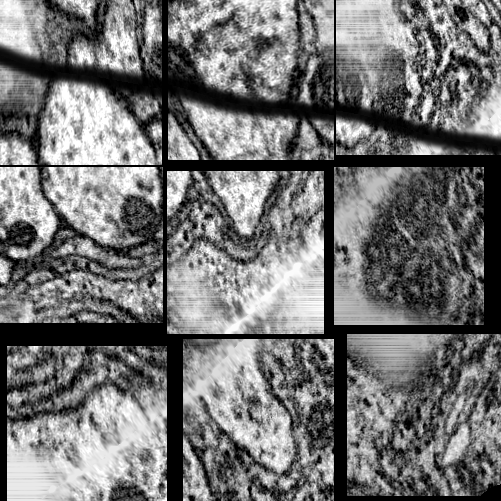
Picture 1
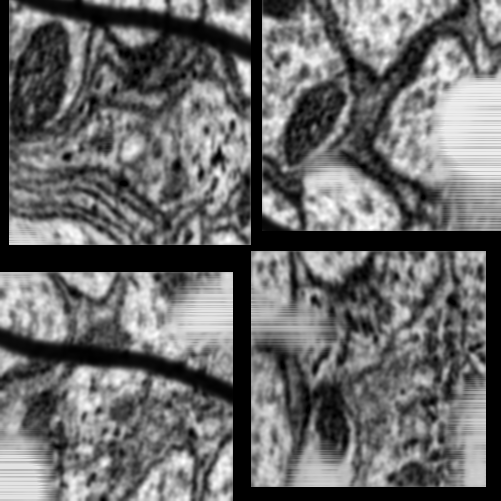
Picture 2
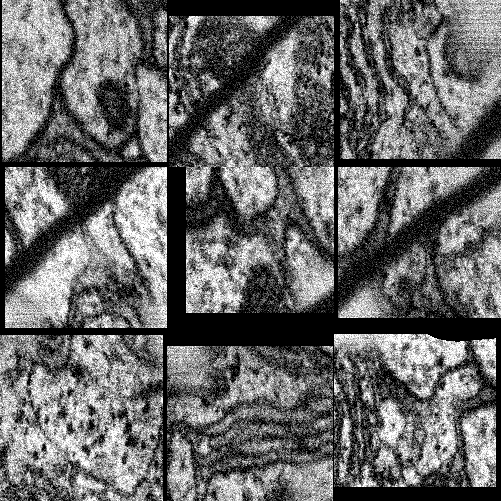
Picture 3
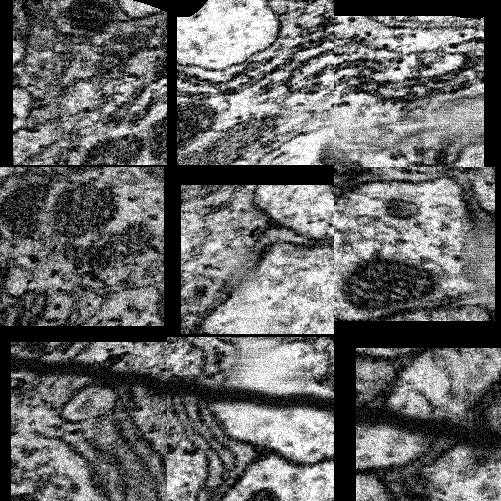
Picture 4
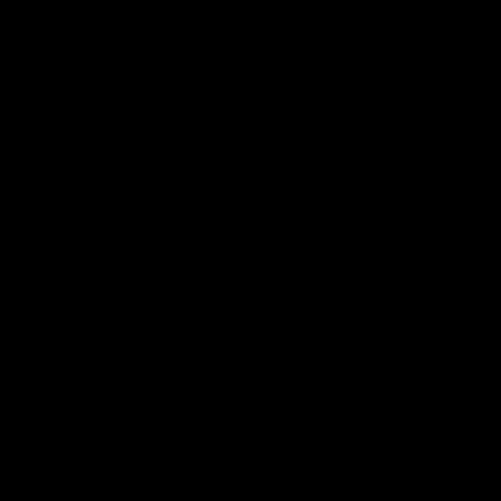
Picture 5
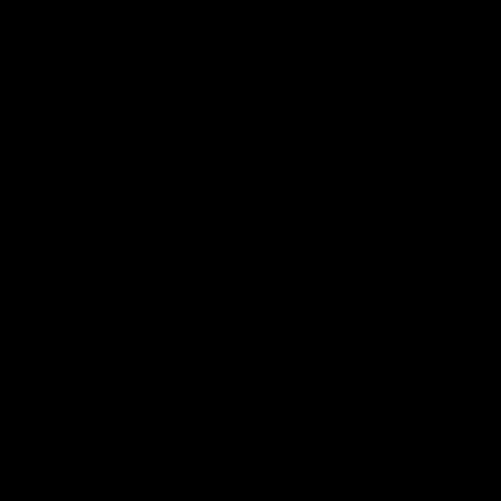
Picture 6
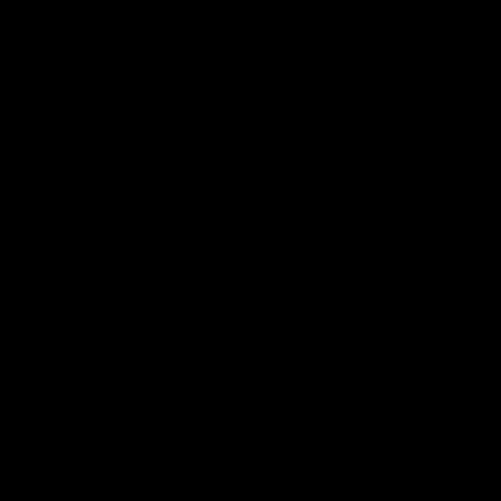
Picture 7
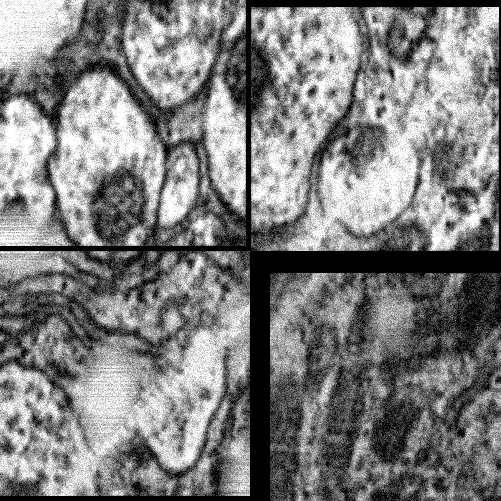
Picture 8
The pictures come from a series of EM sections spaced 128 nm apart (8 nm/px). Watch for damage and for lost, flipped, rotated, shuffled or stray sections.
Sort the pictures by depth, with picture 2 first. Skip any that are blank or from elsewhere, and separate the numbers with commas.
2, 3, 4, 1, 8

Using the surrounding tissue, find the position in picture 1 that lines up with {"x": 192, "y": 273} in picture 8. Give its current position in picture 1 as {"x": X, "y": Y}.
{"x": 196, "y": 242}

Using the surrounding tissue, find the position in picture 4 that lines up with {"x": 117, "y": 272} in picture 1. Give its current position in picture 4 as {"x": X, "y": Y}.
{"x": 198, "y": 419}

